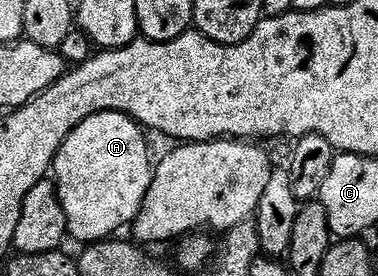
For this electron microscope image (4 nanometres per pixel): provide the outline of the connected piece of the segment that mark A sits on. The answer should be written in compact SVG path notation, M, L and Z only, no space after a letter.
M103 112L86 118L66 138L66 142L58 150L54 165L56 188L60 191L66 214L71 239L83 242L99 242L115 237L119 228L127 229L140 213L142 202L152 186L154 159L148 149L145 129L137 124L131 116L121 112Z

